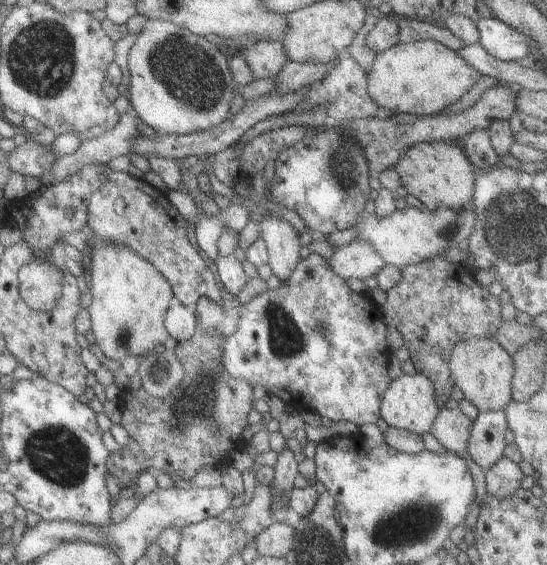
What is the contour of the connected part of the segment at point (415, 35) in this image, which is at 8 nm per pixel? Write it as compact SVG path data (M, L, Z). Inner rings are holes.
M400 17L398 20L398 43L409 43L430 39L443 44L450 50L458 51L463 44L441 23L435 24L415 17Z

